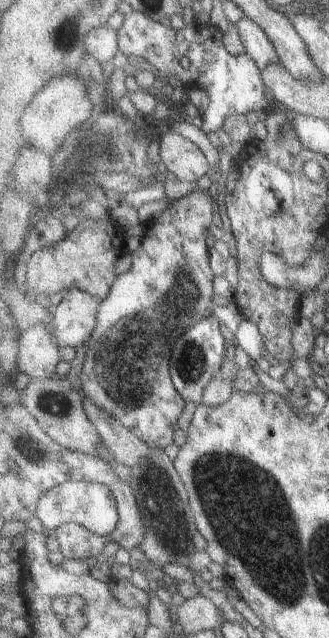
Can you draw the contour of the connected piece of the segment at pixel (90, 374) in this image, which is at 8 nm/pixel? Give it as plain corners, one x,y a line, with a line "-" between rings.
204,185
198,188
197,191
189,193
187,196
175,200
173,205
165,212
162,212
156,219
152,219
147,223
147,230
144,233
142,244
138,251
134,252
132,268
122,274
116,285
112,288
111,296
104,300
103,307
99,313
99,326
90,340
90,348
85,361
85,368
83,369
82,380
83,387
81,394
83,400
87,399
93,404
96,404
100,409
103,409
110,417
117,419
119,424
125,425
132,433
135,433
141,440
144,440
150,447
166,448
174,443
174,434
179,429
178,422
184,414
186,408
186,400
180,394
179,389
175,386
171,378
171,360
172,360
172,346
180,339
184,339
185,330
195,323
201,322
207,317
213,316
214,303
214,273
211,268
211,239
209,229
214,223
219,223
218,220
218,204
214,203
211,196
207,192

